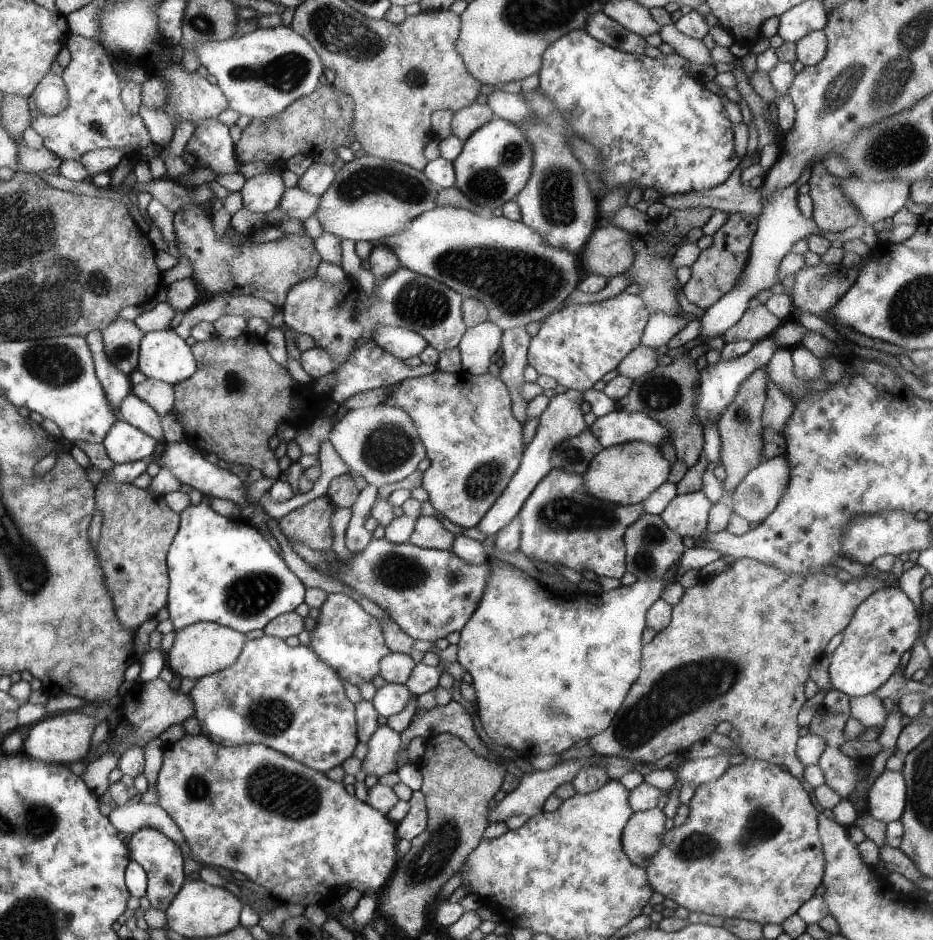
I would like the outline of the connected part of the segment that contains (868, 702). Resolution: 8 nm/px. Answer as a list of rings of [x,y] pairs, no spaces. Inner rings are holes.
[[[870,693],[857,698],[849,698],[851,718],[861,722],[866,728],[883,729],[888,713],[882,705],[882,699]]]

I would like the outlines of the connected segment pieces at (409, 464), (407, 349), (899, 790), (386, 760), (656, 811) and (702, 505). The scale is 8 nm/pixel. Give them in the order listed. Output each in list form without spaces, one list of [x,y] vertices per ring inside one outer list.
[[[384,403],[347,412],[332,427],[329,441],[352,473],[358,473],[367,480],[368,484],[376,485],[378,488],[398,482],[412,474],[417,469],[418,463],[425,458],[426,452],[425,444],[421,441],[421,435],[417,424],[414,424],[413,417],[405,409]]]
[[[377,327],[373,338],[382,350],[403,361],[419,355],[426,345],[424,337],[402,327]]]
[[[884,769],[867,794],[866,810],[886,825],[897,821],[906,806],[907,786],[901,771]]]
[[[388,725],[379,726],[372,734],[368,744],[368,753],[361,762],[361,768],[368,775],[380,778],[386,773],[397,770],[397,754],[401,750],[401,734]]]
[[[658,807],[637,811],[623,832],[623,849],[635,865],[646,870],[667,831],[667,816]]]
[[[703,490],[677,494],[659,515],[673,533],[695,541],[707,530],[712,505]]]

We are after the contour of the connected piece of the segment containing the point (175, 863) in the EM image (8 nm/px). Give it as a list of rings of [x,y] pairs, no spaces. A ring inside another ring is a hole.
[[[152,827],[141,828],[130,840],[132,861],[138,862],[147,874],[147,898],[151,906],[166,912],[187,878],[181,848],[165,834]]]

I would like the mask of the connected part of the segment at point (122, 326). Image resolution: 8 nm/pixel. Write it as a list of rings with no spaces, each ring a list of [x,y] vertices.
[[[120,317],[104,331],[104,334],[109,359],[127,375],[136,371],[140,362],[141,340],[145,333],[133,320]]]

